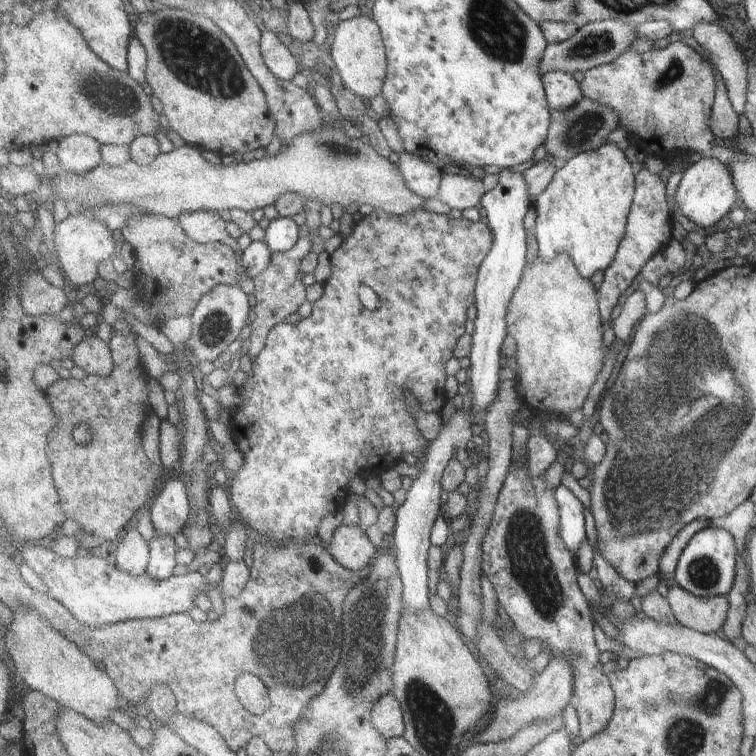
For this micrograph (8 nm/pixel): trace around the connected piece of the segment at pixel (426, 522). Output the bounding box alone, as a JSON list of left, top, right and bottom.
[394,411,473,615]

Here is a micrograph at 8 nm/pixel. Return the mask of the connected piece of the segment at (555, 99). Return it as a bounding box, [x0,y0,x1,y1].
[542,71,586,111]

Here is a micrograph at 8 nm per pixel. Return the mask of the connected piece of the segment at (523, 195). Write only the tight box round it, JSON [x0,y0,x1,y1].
[465,169,533,411]

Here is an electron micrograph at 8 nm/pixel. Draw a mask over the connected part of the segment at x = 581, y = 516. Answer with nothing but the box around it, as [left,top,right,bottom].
[556,484,588,553]

